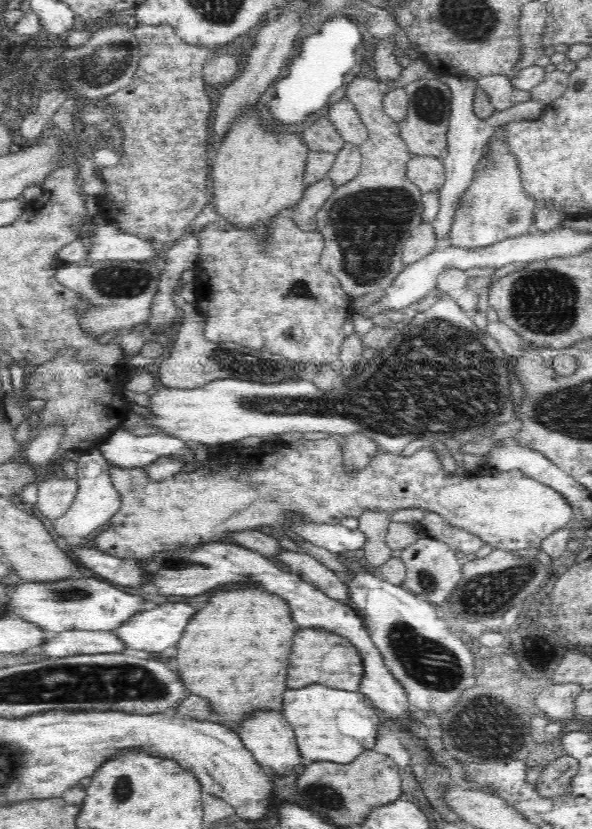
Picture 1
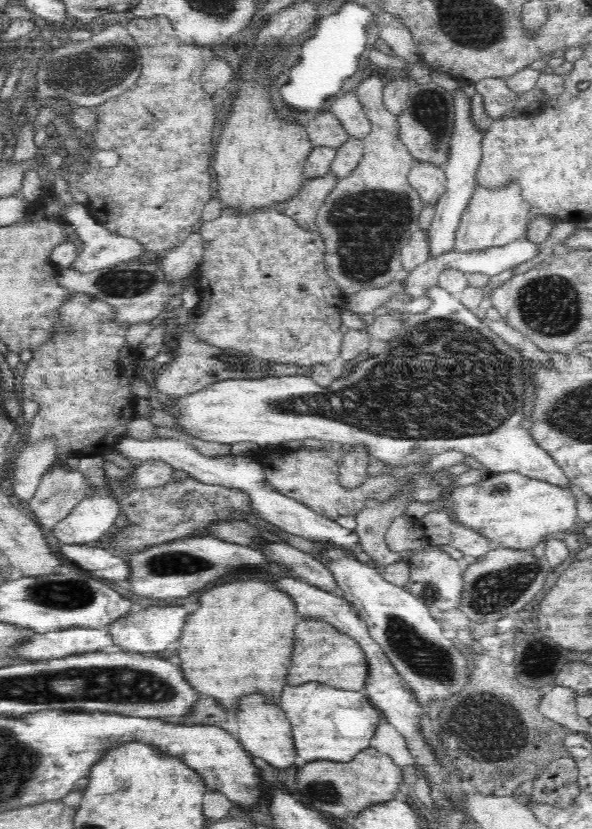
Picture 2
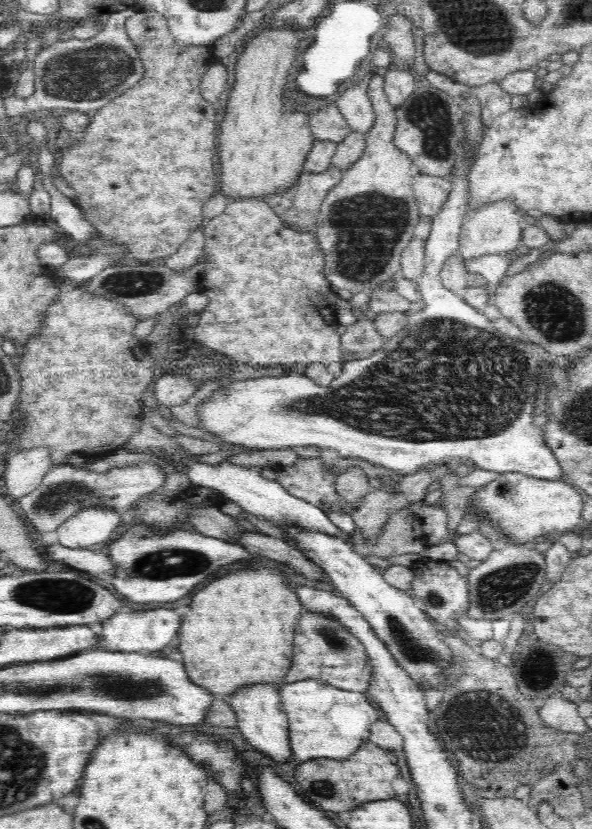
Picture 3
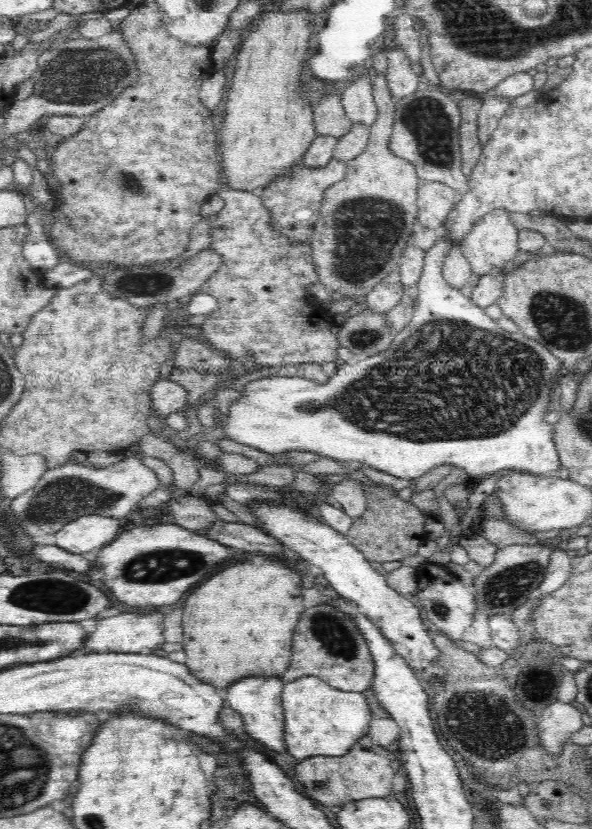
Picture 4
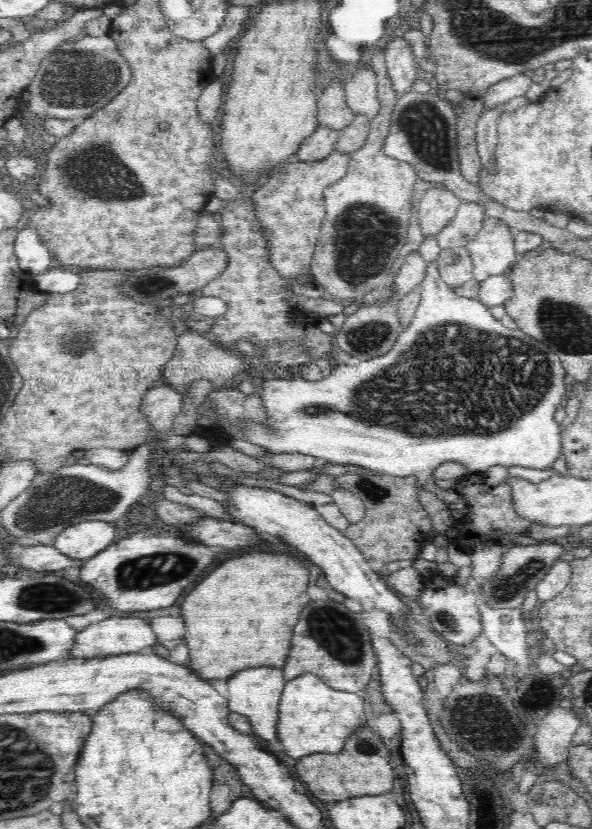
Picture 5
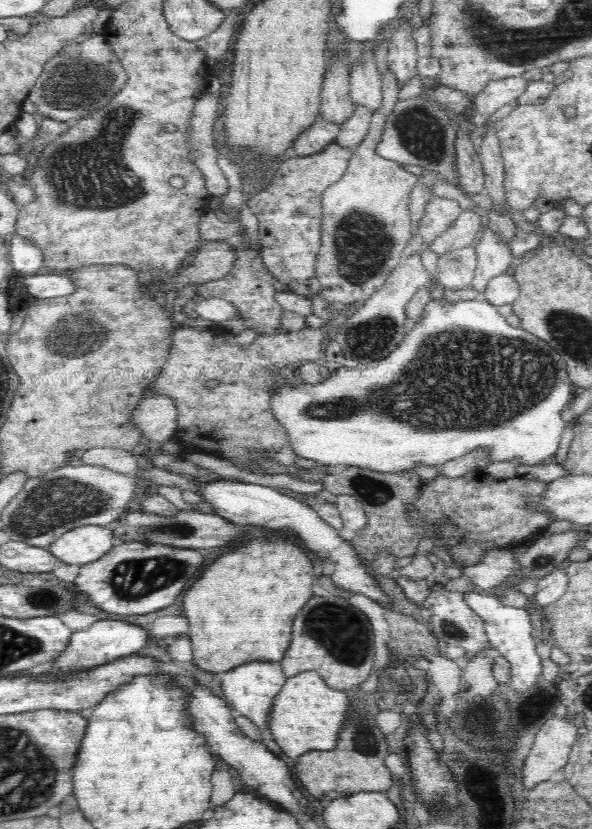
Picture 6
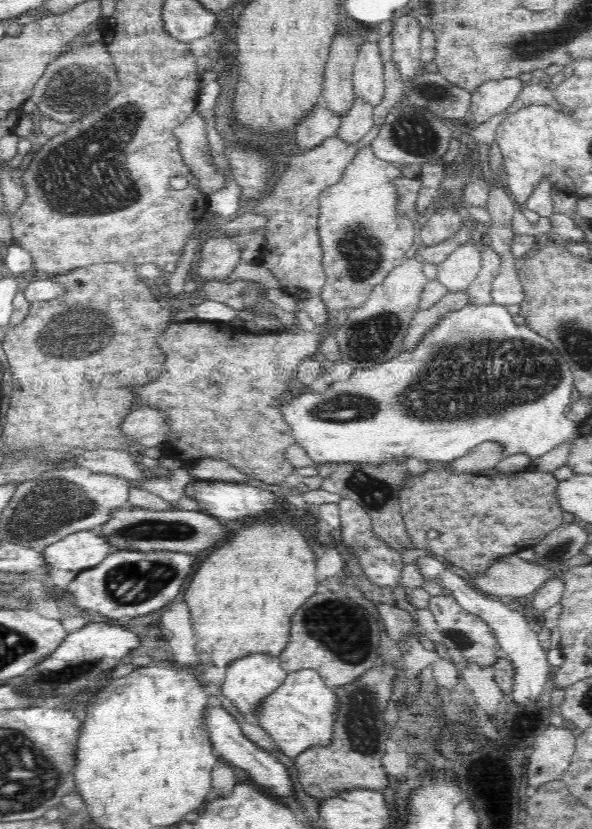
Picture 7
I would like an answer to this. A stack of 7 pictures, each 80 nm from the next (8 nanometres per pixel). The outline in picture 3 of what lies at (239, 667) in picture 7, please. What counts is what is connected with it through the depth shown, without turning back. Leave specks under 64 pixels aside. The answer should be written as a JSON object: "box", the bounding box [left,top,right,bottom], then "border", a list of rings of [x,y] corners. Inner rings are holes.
{"box":[226,685,294,762],"border":[[[244,685],[232,693],[230,698],[227,697],[226,702],[234,709],[238,717],[237,728],[246,743],[251,744],[258,752],[272,756],[276,762],[284,762],[286,758],[290,758],[290,762],[294,760],[289,741],[289,720],[282,708],[280,691],[276,685]]]}

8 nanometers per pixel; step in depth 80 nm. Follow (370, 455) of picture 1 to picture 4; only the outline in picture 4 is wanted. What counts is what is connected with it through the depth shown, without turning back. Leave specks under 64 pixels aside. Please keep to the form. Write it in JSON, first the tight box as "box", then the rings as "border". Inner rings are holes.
{"box":[330,479,367,520],"border":[[[345,479],[331,487],[330,494],[334,500],[338,500],[343,512],[355,520],[367,510],[366,485],[362,482]]]}

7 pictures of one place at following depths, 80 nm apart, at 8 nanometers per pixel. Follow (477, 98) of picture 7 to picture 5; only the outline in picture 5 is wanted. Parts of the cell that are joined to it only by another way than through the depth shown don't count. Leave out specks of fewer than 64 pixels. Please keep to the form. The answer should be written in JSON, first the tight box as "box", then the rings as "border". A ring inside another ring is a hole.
{"box":[481,73,533,113],"border":[[[520,73],[512,76],[512,78],[492,84],[481,97],[484,102],[482,112],[486,113],[508,103],[509,100],[516,98],[516,96],[525,95],[532,83],[533,81],[530,77]]]}

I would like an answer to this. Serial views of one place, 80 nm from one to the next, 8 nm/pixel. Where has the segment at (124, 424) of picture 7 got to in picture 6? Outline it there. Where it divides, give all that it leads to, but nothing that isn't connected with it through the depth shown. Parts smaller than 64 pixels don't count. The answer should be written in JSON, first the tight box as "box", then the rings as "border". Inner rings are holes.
{"box":[131,395,177,443],"border":[[[146,395],[136,410],[133,410],[131,424],[137,428],[143,443],[166,442],[177,430],[177,410],[169,396]]]}

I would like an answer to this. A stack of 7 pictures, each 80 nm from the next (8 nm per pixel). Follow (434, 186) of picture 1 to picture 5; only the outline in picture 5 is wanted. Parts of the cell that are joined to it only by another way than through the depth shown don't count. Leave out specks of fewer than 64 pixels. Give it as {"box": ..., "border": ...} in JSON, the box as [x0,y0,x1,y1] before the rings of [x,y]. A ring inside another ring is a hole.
{"box":[417,189,462,237],"border":[[[428,189],[417,200],[418,222],[423,236],[435,237],[456,216],[462,202],[449,189]]]}

